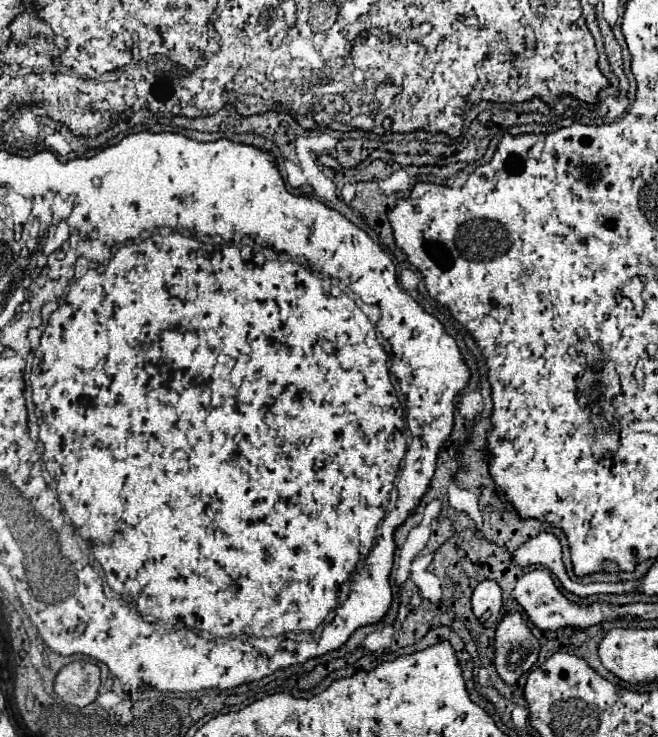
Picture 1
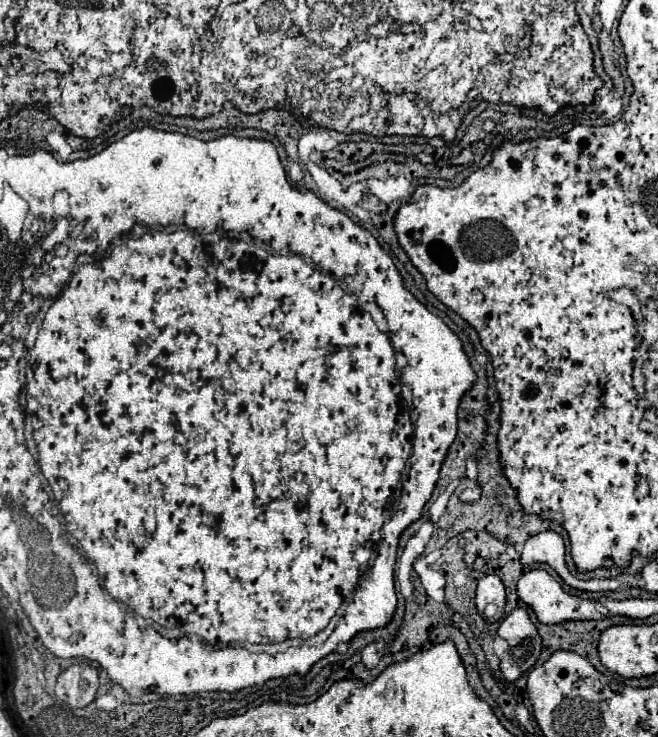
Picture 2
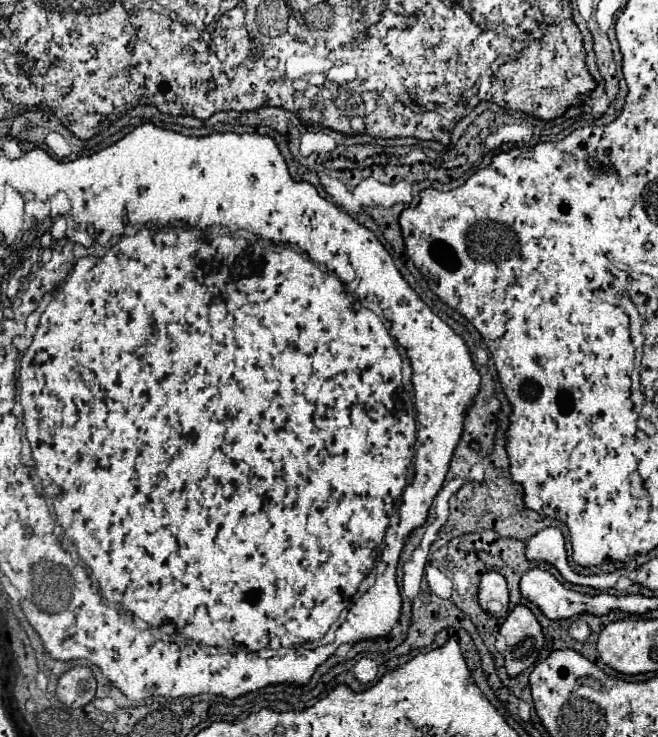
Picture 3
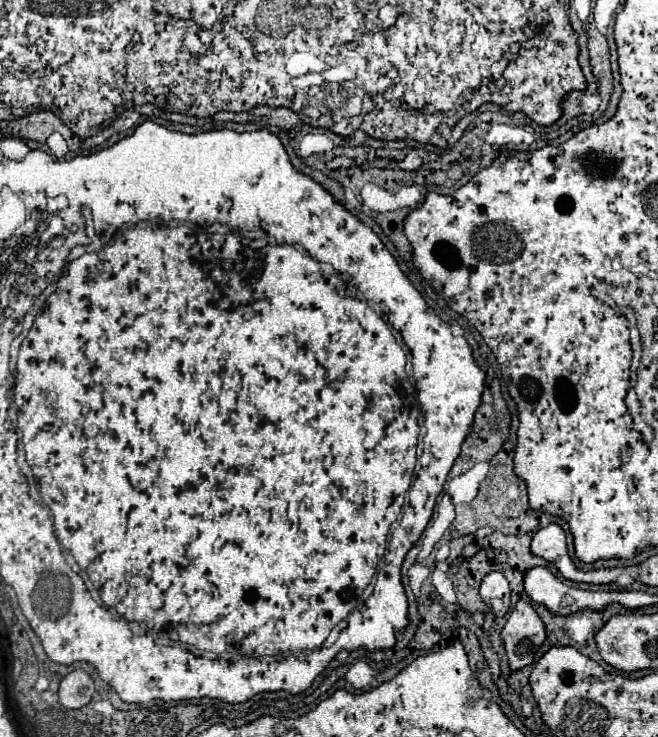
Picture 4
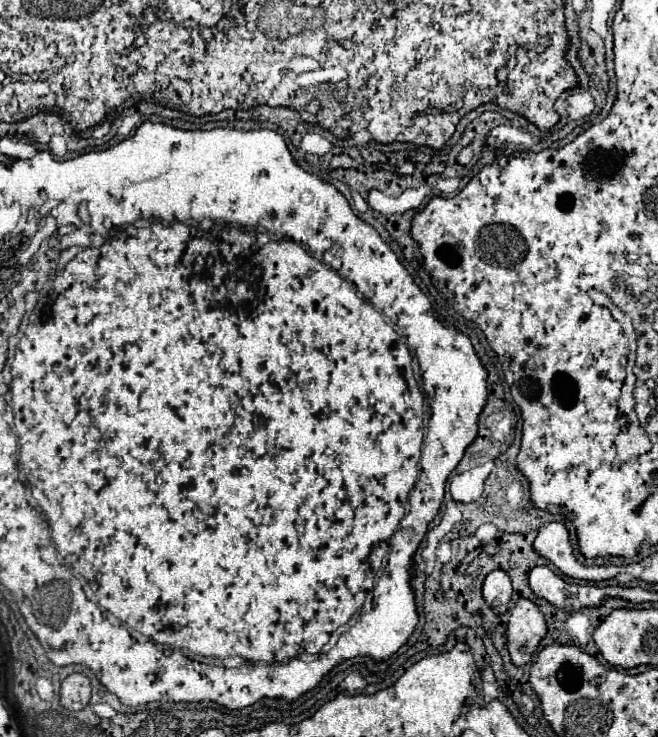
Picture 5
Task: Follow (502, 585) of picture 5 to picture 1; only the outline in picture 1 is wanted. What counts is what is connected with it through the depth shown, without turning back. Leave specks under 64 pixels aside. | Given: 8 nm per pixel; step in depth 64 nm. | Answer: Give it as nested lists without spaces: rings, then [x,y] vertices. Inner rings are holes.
[[[484,580],[476,586],[472,594],[472,612],[474,616],[486,626],[494,626],[502,608],[502,590],[494,580]],[[490,612],[490,616],[484,620],[484,614]]]

